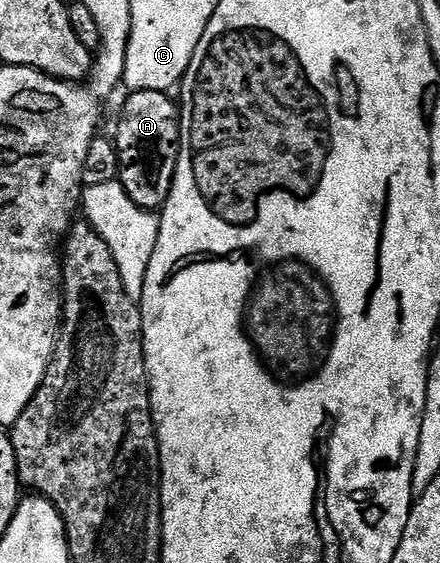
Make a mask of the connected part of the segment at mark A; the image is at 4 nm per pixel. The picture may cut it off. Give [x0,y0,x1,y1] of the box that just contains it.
[113,91,180,212]

